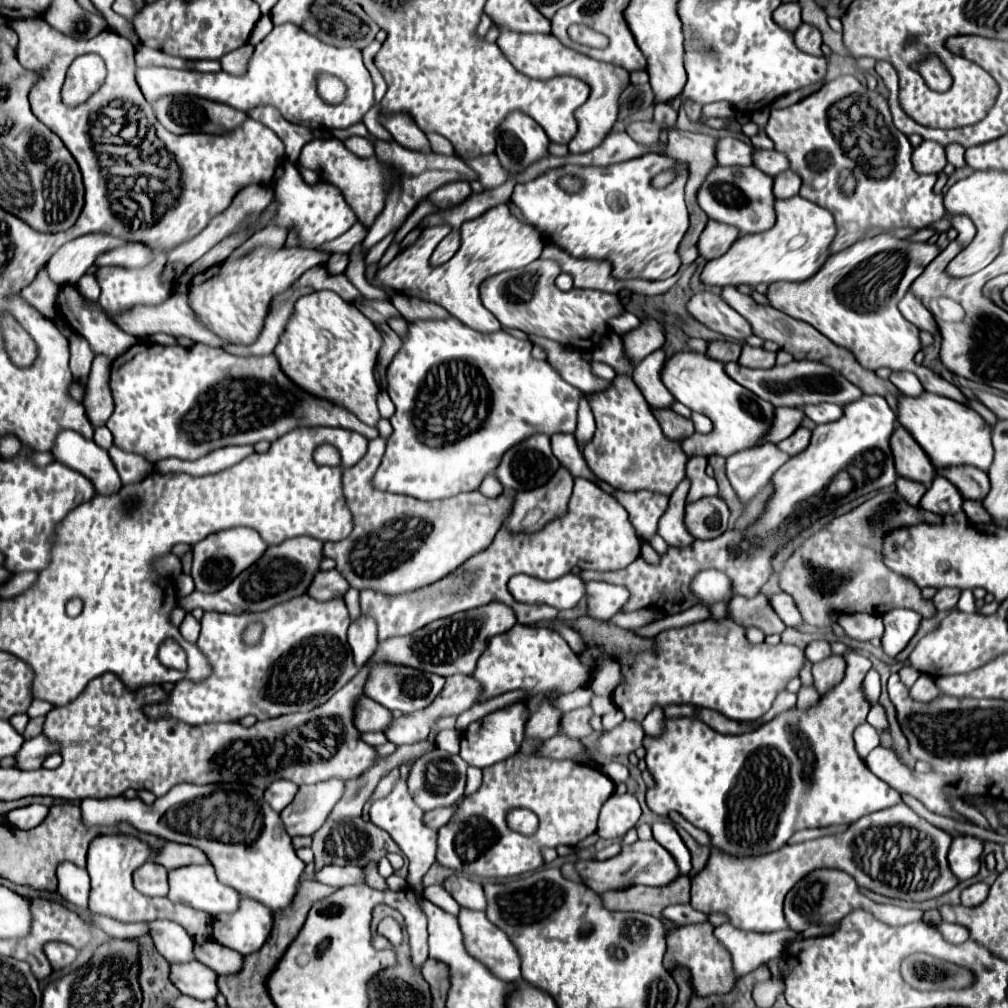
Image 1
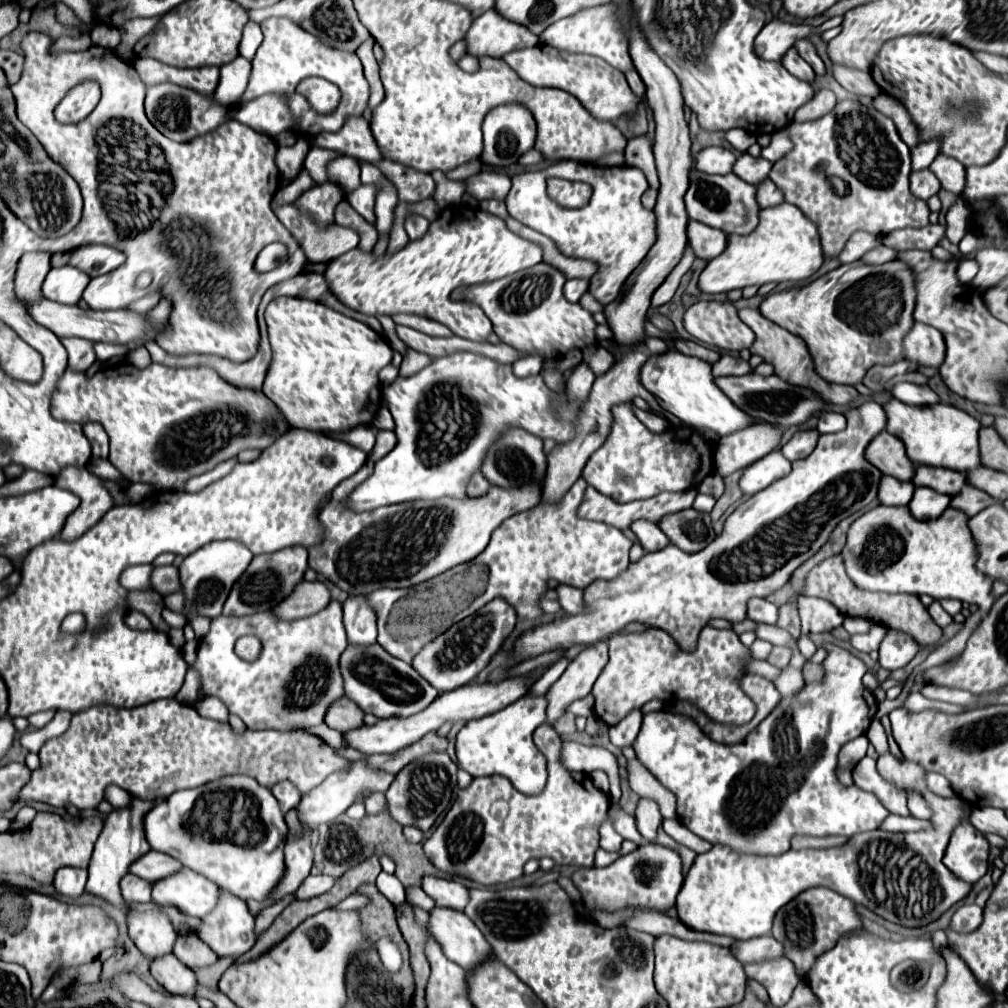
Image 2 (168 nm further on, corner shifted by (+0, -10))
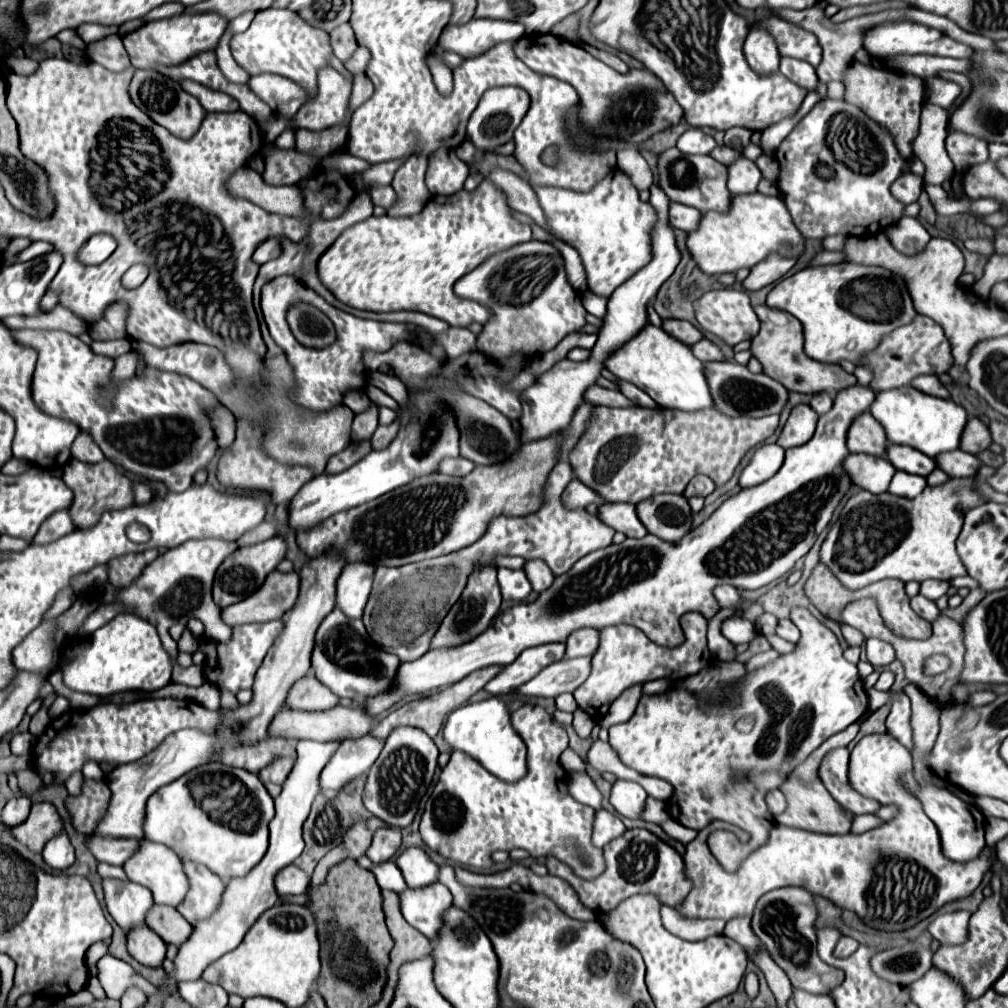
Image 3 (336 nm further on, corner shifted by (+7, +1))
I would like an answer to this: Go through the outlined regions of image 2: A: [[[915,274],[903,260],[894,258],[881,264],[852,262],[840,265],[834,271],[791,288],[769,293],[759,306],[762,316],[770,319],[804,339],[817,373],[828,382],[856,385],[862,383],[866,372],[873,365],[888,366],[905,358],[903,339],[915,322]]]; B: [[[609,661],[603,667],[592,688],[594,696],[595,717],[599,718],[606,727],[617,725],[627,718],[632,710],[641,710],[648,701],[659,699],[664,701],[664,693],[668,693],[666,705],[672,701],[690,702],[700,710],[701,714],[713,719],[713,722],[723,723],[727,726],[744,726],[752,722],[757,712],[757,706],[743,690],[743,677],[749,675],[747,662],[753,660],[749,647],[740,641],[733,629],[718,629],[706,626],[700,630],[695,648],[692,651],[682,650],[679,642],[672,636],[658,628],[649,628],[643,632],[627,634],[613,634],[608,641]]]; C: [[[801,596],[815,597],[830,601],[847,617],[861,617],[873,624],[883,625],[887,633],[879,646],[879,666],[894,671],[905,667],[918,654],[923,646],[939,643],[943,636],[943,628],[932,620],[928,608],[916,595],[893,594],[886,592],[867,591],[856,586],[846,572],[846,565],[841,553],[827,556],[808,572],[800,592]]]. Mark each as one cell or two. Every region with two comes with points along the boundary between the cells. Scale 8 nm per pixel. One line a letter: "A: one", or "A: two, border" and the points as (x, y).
A: one
B: one
C: two, border (887, 630), (890, 628), (904, 630), (922, 646)

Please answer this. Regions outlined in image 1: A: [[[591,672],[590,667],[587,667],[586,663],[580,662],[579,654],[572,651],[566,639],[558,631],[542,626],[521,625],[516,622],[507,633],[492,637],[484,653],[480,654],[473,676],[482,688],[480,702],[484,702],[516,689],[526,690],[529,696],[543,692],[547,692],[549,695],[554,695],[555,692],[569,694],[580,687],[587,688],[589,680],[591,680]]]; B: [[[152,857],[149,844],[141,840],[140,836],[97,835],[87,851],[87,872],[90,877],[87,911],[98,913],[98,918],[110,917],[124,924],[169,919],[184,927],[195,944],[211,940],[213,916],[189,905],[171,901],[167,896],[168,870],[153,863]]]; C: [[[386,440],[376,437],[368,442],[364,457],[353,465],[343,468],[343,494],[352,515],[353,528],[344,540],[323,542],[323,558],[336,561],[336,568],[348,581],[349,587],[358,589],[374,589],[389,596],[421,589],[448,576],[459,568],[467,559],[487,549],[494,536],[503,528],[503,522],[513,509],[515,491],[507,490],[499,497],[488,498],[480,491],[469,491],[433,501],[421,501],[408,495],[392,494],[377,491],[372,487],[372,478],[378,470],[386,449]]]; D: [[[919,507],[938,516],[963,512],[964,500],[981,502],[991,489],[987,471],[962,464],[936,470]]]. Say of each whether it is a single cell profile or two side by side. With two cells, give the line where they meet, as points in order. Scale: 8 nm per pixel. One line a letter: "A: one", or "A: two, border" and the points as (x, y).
A: one
B: two, border (151, 859), (133, 871), (132, 883), (141, 893), (148, 896), (166, 896)
C: one
D: two, border (937, 474), (945, 476), (964, 499)

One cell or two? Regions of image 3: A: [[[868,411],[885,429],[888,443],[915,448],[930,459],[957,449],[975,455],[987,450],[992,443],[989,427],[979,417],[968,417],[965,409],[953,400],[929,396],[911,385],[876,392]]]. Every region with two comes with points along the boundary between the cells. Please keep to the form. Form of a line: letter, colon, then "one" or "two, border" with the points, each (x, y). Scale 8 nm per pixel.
A: two, border (968, 417), (960, 433), (959, 448)

